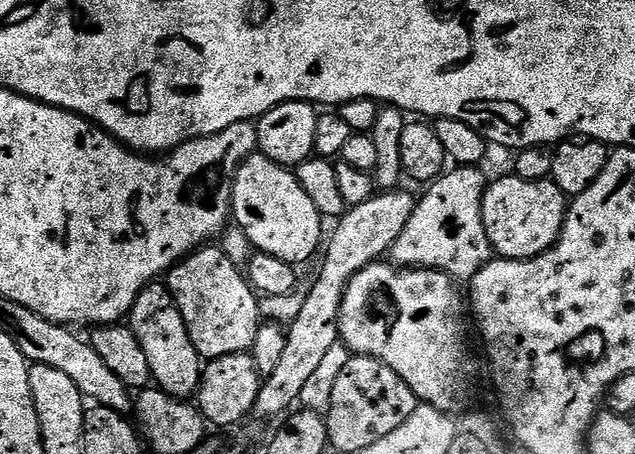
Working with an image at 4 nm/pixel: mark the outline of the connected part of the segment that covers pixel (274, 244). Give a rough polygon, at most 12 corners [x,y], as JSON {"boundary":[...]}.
{"boundary":[[240,163],[232,216],[255,251],[301,266],[321,251],[320,211],[295,171]]}

